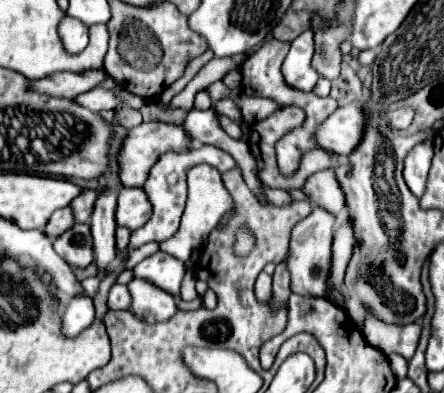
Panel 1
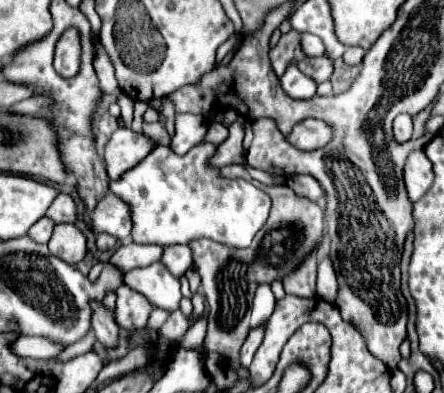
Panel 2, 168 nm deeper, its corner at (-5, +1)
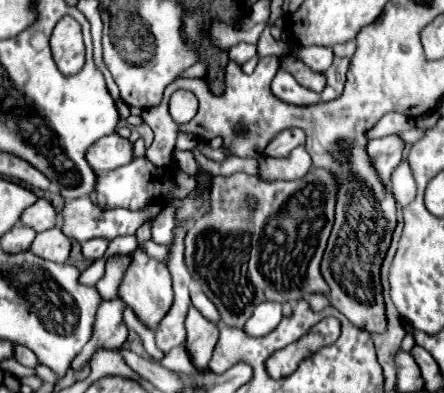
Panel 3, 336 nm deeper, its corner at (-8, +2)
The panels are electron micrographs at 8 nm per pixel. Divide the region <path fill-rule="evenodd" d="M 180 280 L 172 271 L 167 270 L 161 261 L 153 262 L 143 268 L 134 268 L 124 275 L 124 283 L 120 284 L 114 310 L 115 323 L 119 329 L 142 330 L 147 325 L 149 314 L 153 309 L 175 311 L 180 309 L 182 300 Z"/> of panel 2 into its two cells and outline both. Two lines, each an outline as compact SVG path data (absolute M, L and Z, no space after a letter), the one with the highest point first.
M161 261L143 268L134 268L124 275L124 284L135 290L154 306L154 309L175 311L182 300L181 284Z
M124 283L118 286L115 294L117 294L117 302L114 318L119 329L122 328L126 331L144 329L154 306L142 294L135 290L130 290L129 286Z

